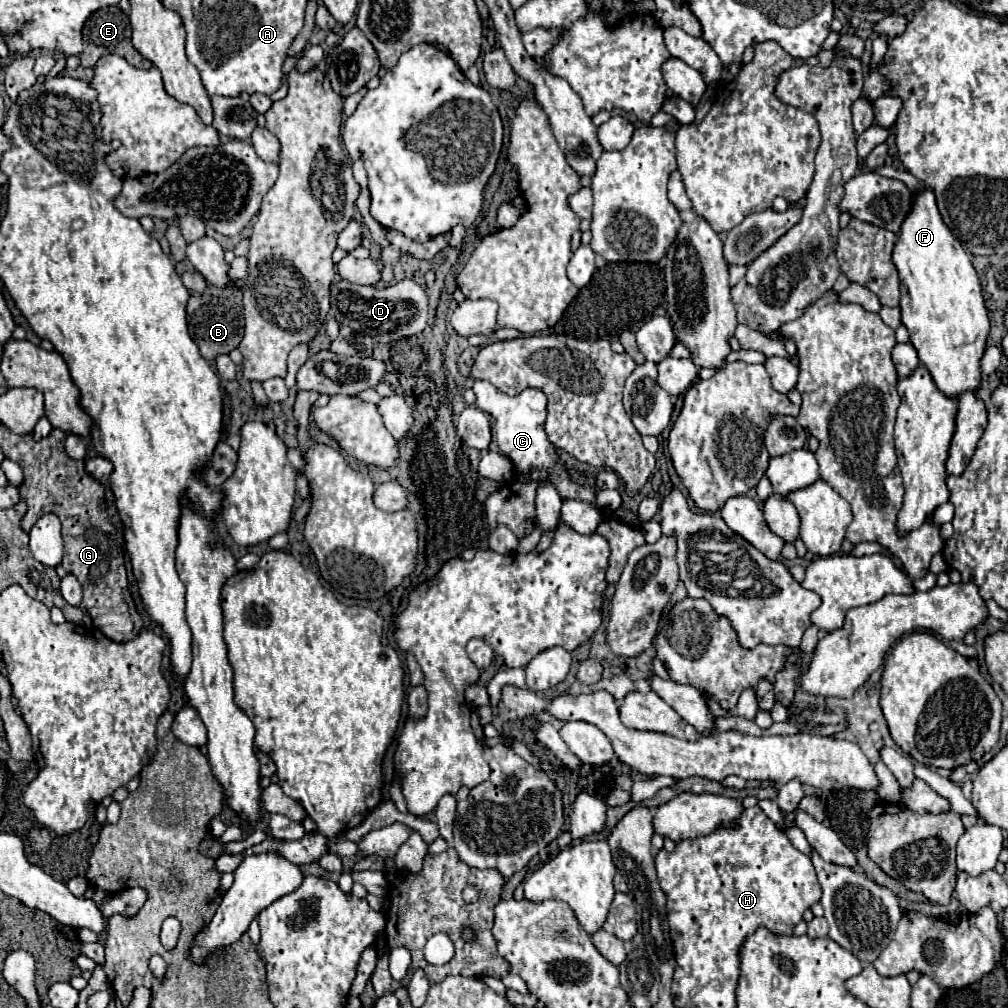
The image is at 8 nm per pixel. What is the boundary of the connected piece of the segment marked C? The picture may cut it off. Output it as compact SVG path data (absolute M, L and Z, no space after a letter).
M474 381L472 389L476 393L476 407L486 411L494 419L494 435L496 435L500 451L514 463L518 473L528 471L532 467L546 467L546 469L550 469L550 473L552 473L550 481L560 491L562 499L580 499L580 501L594 503L594 497L596 497L594 489L588 489L588 487L582 487L582 485L576 485L570 481L570 475L566 473L564 465L560 463L556 449L544 435L546 395L540 389L524 389L518 395L508 395L508 393L498 391L488 381Z

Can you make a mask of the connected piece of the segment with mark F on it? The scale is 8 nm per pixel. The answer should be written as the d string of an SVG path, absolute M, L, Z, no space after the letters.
M930 187L914 191L914 203L898 233L892 261L900 277L902 325L910 333L910 343L918 351L920 363L930 371L944 395L974 391L982 381L980 357L986 349L990 319L976 269L942 221Z

